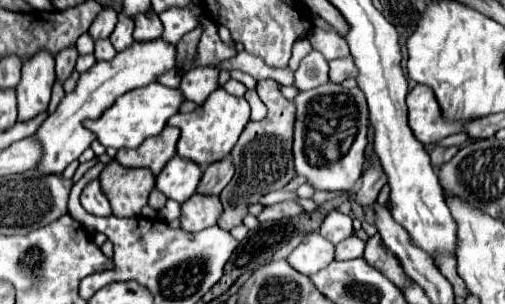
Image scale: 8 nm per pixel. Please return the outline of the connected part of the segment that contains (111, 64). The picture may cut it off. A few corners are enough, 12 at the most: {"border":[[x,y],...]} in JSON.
{"border":[[162,39],[132,43],[80,75],[34,137],[38,173],[62,175],[122,93],[172,67]]}

